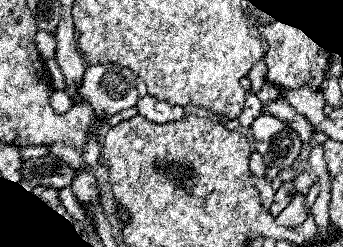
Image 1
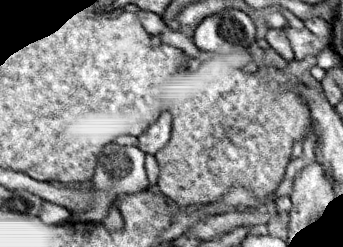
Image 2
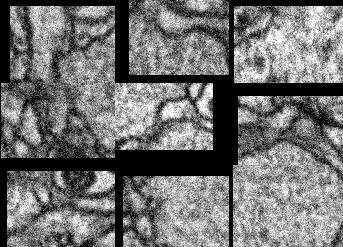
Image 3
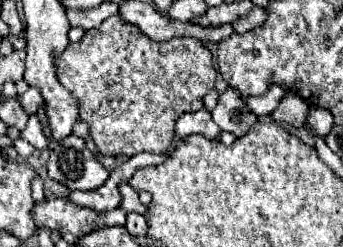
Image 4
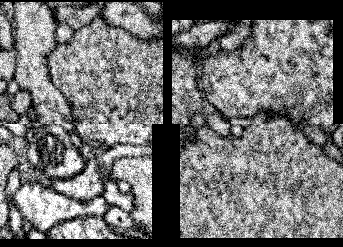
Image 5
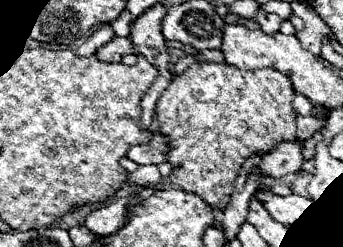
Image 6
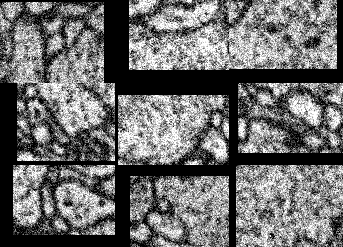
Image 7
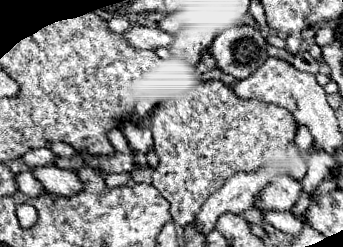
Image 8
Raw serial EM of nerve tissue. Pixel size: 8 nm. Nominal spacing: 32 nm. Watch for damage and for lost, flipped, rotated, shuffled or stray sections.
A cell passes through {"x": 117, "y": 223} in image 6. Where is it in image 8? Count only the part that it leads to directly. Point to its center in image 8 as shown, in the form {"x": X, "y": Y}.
{"x": 52, "y": 178}

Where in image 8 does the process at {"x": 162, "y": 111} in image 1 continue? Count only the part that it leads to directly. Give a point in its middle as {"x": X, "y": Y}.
{"x": 142, "y": 138}

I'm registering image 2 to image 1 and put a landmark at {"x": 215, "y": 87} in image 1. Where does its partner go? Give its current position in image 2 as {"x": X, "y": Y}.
{"x": 153, "y": 69}

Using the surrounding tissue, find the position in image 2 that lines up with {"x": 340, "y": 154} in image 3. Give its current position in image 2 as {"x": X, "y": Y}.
{"x": 36, "y": 195}

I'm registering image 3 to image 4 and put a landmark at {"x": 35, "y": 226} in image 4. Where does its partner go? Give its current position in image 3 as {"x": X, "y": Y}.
{"x": 43, "y": 232}

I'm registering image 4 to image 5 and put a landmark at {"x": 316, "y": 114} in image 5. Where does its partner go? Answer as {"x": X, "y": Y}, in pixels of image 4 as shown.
{"x": 324, "y": 93}

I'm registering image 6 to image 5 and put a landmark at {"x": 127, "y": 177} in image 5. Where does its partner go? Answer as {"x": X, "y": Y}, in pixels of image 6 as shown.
{"x": 133, "y": 66}

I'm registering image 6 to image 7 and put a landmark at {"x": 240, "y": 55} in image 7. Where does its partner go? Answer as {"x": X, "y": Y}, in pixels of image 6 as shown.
{"x": 171, "y": 216}

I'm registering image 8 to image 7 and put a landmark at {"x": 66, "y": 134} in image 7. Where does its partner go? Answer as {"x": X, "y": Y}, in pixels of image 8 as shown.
{"x": 271, "y": 57}

